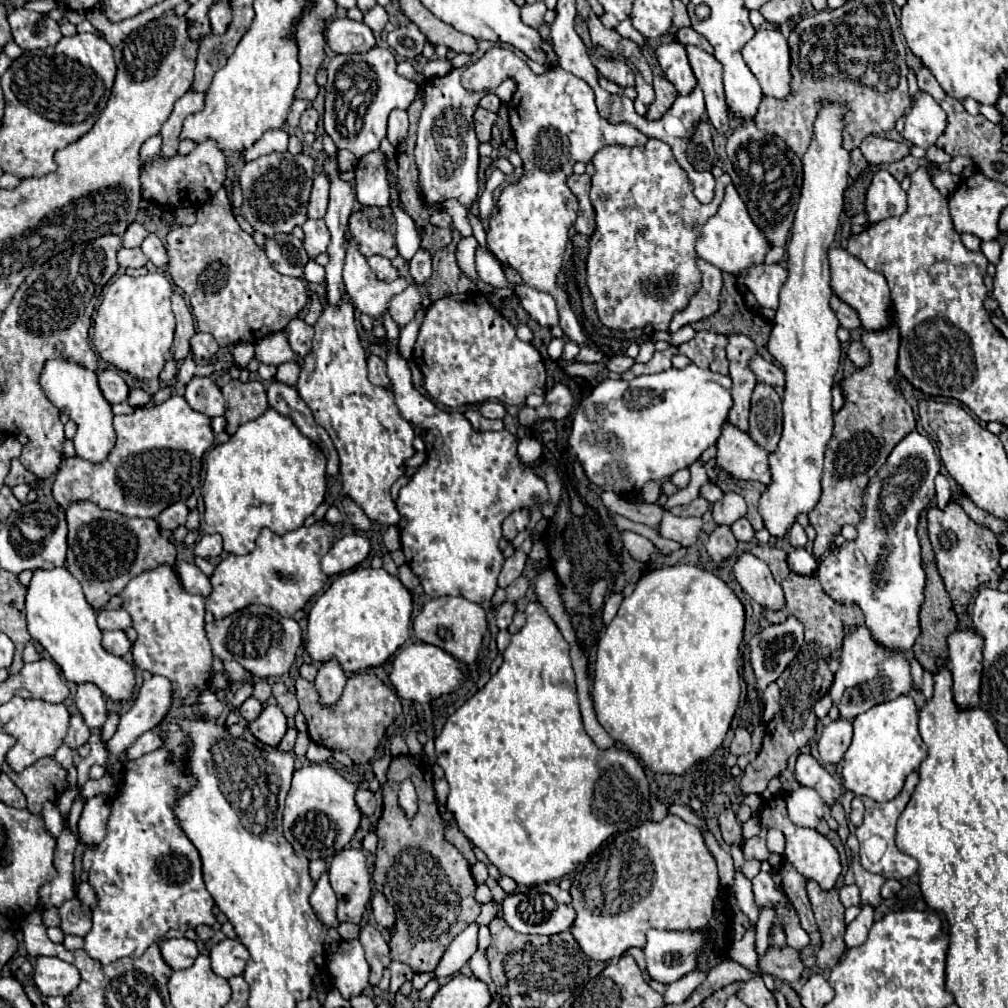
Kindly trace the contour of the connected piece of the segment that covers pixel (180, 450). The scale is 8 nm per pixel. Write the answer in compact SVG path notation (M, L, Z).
M174 394L160 406L140 408L130 416L114 416L114 428L118 440L104 464L88 464L86 460L80 460L76 456L64 458L64 464L60 466L52 488L52 494L62 508L78 500L90 500L100 508L114 510L124 516L156 518L164 508L168 508L168 504L184 502L200 484L202 454L214 444L214 432L210 426L210 418L202 412L192 410L184 396Z

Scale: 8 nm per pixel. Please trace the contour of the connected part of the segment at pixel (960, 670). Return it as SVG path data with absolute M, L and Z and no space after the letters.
M974 630L948 636L948 668L952 672L952 694L958 708L968 710L978 706L980 698L980 676L982 676L982 656L980 656L980 636Z

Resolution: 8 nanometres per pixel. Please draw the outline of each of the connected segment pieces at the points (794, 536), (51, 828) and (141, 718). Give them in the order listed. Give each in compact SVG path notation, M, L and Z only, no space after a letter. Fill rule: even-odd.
M794 522L794 526L790 528L790 532L788 532L788 542L790 542L790 546L794 546L794 548L798 548L798 546L804 546L806 544L806 532L804 532L804 528L798 524L798 522Z
M44 804L42 818L44 818L46 830L50 832L50 836L52 836L52 838L58 838L60 832L64 830L64 820L62 820L62 816L60 816L56 804Z
M152 676L150 680L144 680L130 712L120 718L118 730L114 738L108 742L108 750L112 754L110 762L120 760L122 750L126 750L142 732L152 730L156 724L160 724L170 706L172 706L170 680L162 676Z

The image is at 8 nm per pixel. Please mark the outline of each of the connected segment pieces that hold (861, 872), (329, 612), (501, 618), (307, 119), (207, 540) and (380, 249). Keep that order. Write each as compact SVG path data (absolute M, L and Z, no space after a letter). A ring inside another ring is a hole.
M854 834L848 836L848 846L852 850L852 870L854 870L854 878L856 878L856 886L860 888L860 896L862 896L862 904L872 904L878 906L882 902L880 898L880 886L884 884L884 876L880 874L872 874L868 870L862 868L860 858L858 858L858 840Z
M354 568L340 574L326 592L322 592L308 612L304 648L314 664L338 660L344 672L354 674L380 666L410 638L412 596L384 568Z
M504 602L504 604L498 608L498 612L496 612L496 624L498 624L500 630L504 630L504 628L510 626L514 612L516 612L516 604L508 604L508 602Z
M308 108L300 118L300 130L302 132L316 132L318 128L318 112L314 108Z
M202 534L200 540L196 542L194 554L206 560L216 560L222 554L222 538L218 534Z
M362 208L350 216L352 240L356 240L358 250L368 258L382 254L394 258L398 254L394 236L396 224L392 220L392 208Z

